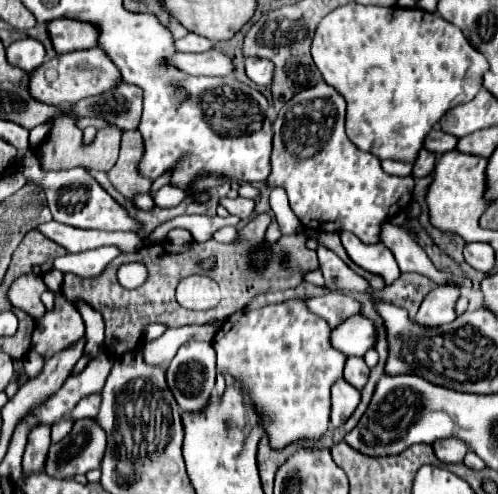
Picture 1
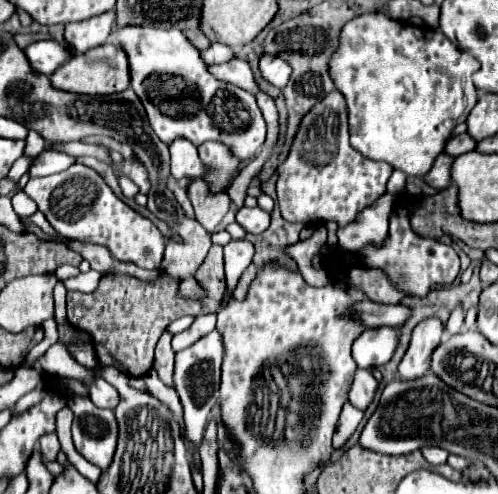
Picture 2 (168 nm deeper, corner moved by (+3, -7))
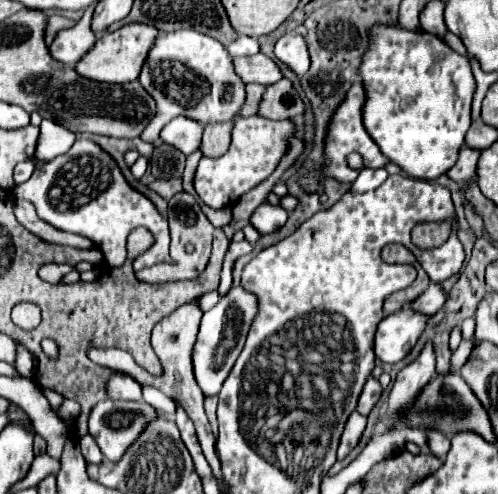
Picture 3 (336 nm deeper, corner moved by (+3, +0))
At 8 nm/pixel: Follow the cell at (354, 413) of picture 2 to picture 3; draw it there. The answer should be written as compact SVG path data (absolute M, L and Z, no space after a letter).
M354 410L352 416L348 418L348 424L344 426L344 432L342 432L342 438L340 438L338 460L342 460L358 444L364 428L366 428L366 418L358 410Z

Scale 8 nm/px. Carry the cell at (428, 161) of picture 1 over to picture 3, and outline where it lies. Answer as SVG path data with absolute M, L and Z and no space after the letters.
M468 146L460 148L458 162L446 172L448 178L452 178L454 182L468 182L468 180L472 180L474 174L476 174L478 156L480 156L478 150L472 150L472 148L468 148Z

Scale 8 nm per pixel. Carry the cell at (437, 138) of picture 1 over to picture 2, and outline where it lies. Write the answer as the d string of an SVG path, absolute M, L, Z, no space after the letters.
M462 133L462 135L456 135L448 141L448 149L444 149L448 155L452 157L458 157L458 155L464 155L468 151L474 151L478 145L476 139L472 139L468 133Z

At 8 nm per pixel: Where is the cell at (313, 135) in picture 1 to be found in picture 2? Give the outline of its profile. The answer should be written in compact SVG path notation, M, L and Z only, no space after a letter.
M332 91L302 119L288 159L278 167L276 191L284 219L308 225L334 219L344 227L358 211L386 193L386 183L394 169L384 161L364 157L350 145L348 137L346 99L340 91Z

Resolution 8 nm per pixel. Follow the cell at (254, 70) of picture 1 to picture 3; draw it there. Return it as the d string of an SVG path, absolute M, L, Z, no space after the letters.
M292 32L284 34L274 46L274 54L294 74L304 74L310 68L310 56L308 56L306 42L298 34L292 34Z

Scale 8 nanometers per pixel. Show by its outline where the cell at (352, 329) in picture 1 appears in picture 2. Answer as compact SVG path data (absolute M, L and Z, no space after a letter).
M380 327L380 329L368 329L360 339L356 339L356 345L352 347L352 355L362 369L382 367L386 365L392 355L398 349L400 341L400 329L398 327Z

